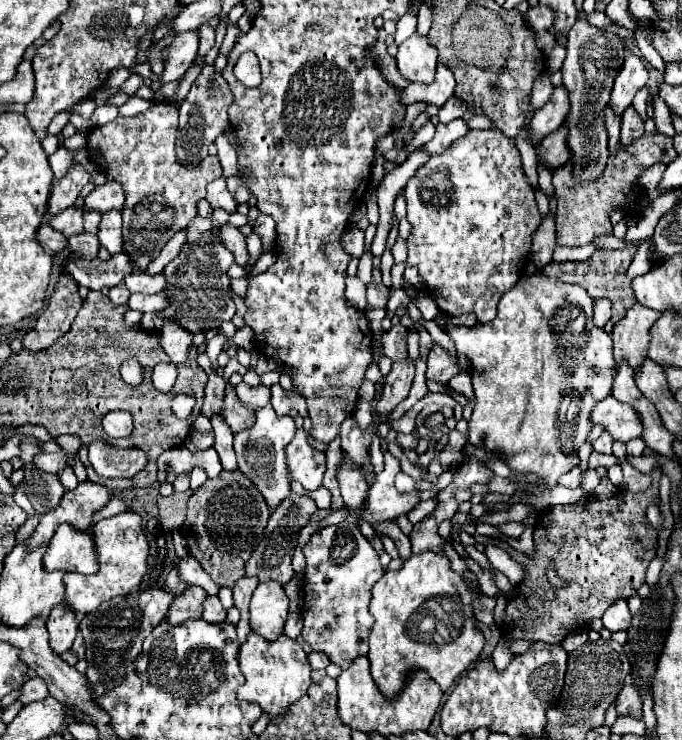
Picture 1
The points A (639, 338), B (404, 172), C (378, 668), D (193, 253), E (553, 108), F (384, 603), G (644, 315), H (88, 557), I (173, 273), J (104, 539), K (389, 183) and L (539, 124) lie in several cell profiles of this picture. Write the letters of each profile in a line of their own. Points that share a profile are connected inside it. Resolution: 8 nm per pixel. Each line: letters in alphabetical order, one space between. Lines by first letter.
A G
B K
C F
D I
E L
H
J

